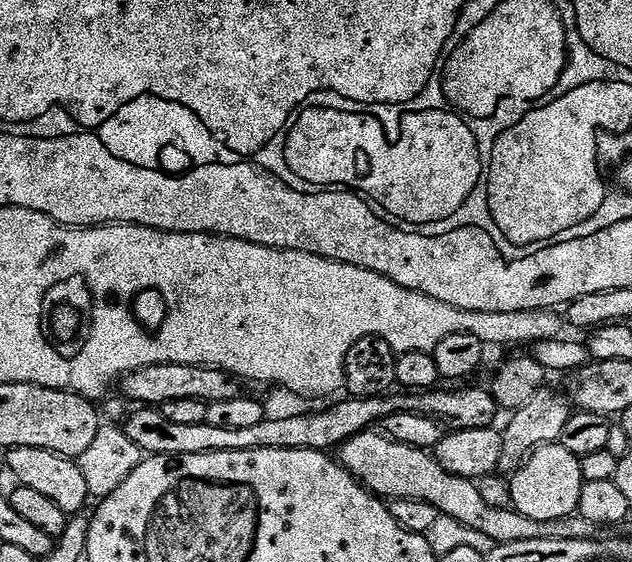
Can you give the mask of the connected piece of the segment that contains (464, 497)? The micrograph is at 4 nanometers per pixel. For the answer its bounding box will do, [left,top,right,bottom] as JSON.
[339,430,595,545]

